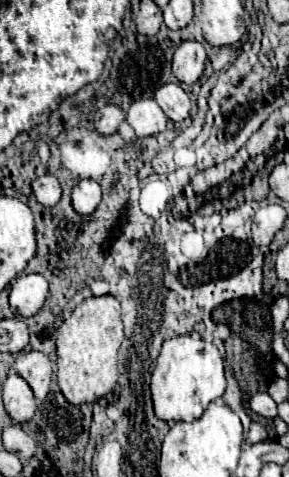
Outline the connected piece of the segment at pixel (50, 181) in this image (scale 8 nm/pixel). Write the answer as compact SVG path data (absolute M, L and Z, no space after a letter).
M42 175L42 177L36 177L32 181L32 193L36 197L36 201L42 205L42 207L54 207L58 201L60 201L60 195L62 195L62 189L60 189L60 183L54 175Z

